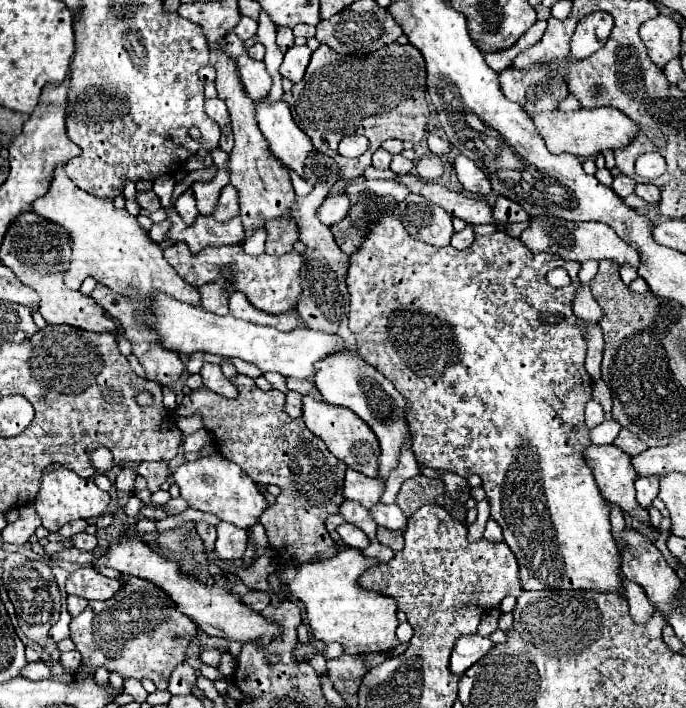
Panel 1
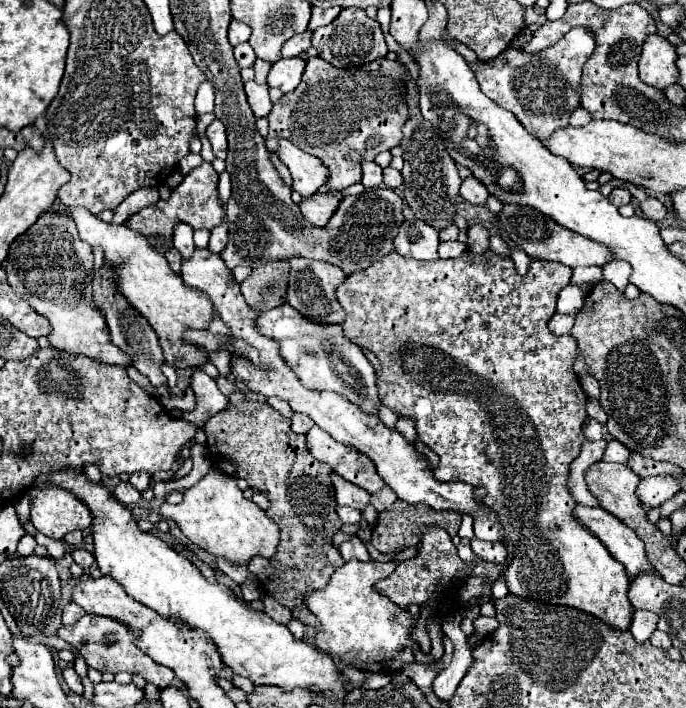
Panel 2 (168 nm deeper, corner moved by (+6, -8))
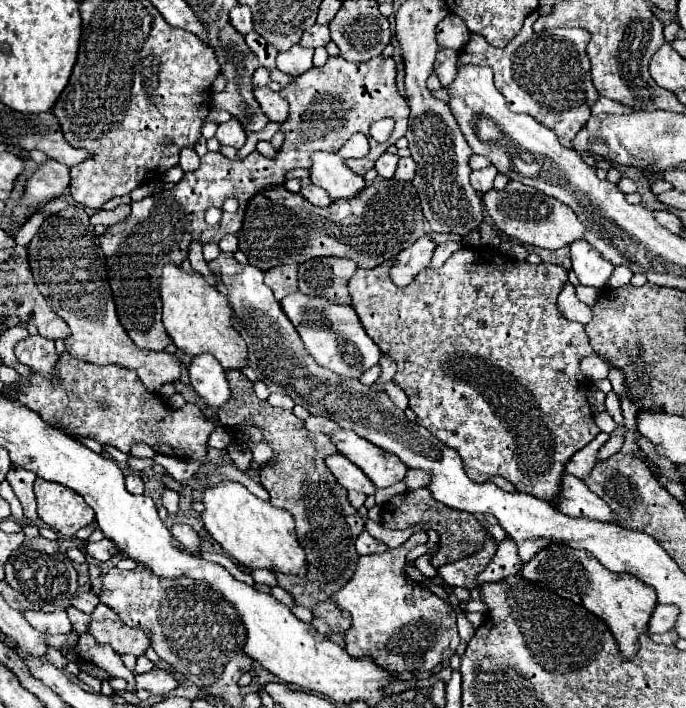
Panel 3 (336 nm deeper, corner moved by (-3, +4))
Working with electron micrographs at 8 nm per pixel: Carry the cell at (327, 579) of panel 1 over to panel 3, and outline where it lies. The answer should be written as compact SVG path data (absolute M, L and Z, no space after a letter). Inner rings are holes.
M418 530L394 550L360 556L354 576L332 594L330 600L352 616L352 624L344 634L346 652L350 656L370 656L388 672L424 672L446 664L456 652L460 638L454 608L450 608L448 622L448 604L422 586L408 586L404 572L406 554L426 542L426 530Z

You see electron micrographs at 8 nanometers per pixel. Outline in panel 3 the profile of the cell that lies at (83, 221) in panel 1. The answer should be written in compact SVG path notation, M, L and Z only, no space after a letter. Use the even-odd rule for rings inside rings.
M168 262L162 268L160 276L160 298L162 298L162 322L168 336L174 340L178 350L188 356L198 356L208 352L218 358L224 370L244 368L246 362L246 344L238 336L236 328L232 326L232 308L228 298L210 286L204 276L190 270L186 272L182 266Z

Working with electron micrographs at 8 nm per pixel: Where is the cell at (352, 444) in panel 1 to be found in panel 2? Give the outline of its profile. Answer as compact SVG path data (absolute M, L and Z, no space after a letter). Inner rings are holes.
M313 426L309 430L307 448L317 460L329 464L333 468L333 472L337 472L345 480L357 484L359 488L363 488L371 494L375 494L387 486L385 480L381 480L381 476L377 474L375 464L365 454L361 454L359 450L355 450L351 446L339 444L325 430L321 430L317 426Z

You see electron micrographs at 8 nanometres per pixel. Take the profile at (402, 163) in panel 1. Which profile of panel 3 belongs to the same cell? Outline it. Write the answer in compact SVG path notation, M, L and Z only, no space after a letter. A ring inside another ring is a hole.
M400 158L394 178L398 178L398 180L412 180L414 178L414 170L416 170L416 164L414 164L412 158Z

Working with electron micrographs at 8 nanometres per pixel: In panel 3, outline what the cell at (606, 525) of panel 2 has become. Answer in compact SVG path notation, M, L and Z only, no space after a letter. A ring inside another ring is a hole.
M566 474L562 480L562 490L562 500L558 500L554 506L566 516L620 524L618 514L600 496L594 496L594 492L590 492L588 486L576 476Z

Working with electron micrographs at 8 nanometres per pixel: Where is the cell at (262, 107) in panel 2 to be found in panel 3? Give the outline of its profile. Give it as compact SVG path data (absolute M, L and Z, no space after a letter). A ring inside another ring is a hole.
M258 86L254 88L254 96L260 102L262 112L268 116L268 120L272 122L284 122L288 116L288 102L274 90L270 90L268 86Z

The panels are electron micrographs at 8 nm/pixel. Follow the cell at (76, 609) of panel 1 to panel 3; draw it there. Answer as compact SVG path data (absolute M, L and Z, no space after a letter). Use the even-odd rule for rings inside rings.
M84 592L84 594L78 594L72 598L72 606L86 612L86 614L92 614L92 610L98 606L98 596L92 594L92 592Z

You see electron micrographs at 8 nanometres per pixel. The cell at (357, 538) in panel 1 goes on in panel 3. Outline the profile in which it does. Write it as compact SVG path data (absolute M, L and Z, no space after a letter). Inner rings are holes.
M366 530L358 536L356 540L356 552L362 556L362 554L378 554L378 552L386 552L388 546L376 538L372 538Z

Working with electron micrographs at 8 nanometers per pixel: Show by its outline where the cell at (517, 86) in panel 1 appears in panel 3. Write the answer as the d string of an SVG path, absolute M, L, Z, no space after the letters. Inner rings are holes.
M532 12L518 36L506 48L494 48L486 44L486 38L472 34L470 42L460 50L460 64L480 64L494 70L496 88L504 94L512 112L524 112L548 126L562 146L570 146L576 132L590 118L590 108L598 100L598 92L590 78L590 60L586 46L590 32L584 28L558 28L536 34L532 30L538 20L538 12Z

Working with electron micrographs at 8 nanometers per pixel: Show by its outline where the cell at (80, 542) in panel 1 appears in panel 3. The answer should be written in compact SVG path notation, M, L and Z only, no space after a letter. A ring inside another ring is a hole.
M100 540L100 542L86 542L86 554L98 562L110 560L118 550L114 548L112 540Z

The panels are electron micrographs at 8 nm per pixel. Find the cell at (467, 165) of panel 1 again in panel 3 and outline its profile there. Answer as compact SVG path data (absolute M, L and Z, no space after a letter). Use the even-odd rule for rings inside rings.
M488 166L488 168L482 168L482 170L474 170L472 176L470 176L470 184L480 194L486 194L488 190L492 190L492 182L494 182L496 174L498 174L498 170L494 166Z

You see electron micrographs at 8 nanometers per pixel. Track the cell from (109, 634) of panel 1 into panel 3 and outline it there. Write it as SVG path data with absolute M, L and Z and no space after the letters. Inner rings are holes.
M98 604L94 608L88 634L94 636L98 644L112 646L116 654L142 656L150 646L150 638L144 632L126 626L120 616L106 604Z

